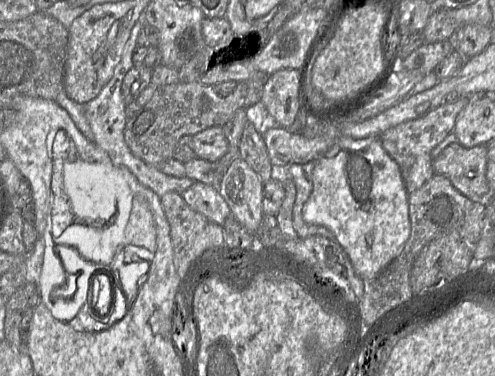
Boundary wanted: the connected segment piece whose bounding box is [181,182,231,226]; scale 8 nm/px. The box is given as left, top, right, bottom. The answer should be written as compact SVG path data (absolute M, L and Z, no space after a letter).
M194 182L181 196L192 210L220 226L223 226L225 220L231 215L217 186Z

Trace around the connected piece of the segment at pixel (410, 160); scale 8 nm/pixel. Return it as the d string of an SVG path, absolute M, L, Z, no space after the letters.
M462 96L453 103L440 105L426 115L394 126L379 136L383 148L399 165L409 194L419 189L434 176L431 152L453 132L456 118L467 105L469 97Z

